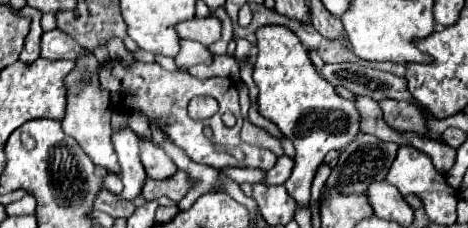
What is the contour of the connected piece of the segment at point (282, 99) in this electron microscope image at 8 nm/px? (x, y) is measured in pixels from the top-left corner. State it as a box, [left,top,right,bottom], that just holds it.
[253,25,359,207]

